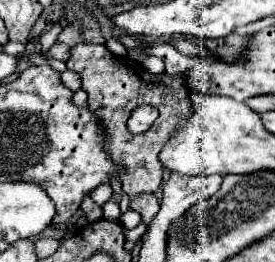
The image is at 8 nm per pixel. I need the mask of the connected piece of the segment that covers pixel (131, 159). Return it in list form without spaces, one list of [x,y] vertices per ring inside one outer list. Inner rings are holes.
[[[80,42],[72,48],[72,56],[66,62],[66,68],[80,74],[82,90],[88,94],[88,108],[98,118],[106,134],[104,152],[112,158],[114,164],[122,166],[120,182],[122,190],[128,196],[140,192],[156,192],[162,184],[162,164],[158,160],[158,152],[170,138],[172,130],[182,118],[190,116],[190,102],[188,102],[188,84],[184,76],[170,76],[170,74],[150,74],[140,64],[130,58],[116,58],[106,50],[104,44],[86,44]],[[140,104],[154,106],[160,116],[156,118],[154,126],[144,134],[130,134],[126,128],[128,116]]]

